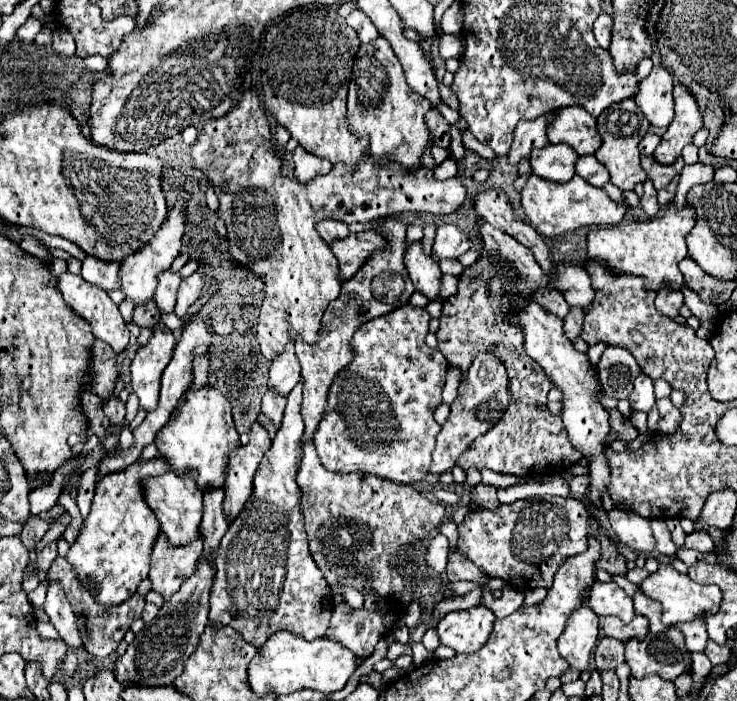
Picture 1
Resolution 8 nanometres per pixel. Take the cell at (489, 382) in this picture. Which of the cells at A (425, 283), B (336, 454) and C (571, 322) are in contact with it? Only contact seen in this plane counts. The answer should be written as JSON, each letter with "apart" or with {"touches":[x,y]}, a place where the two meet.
{"A":"apart","B":{"touches":[434,447]},"C":"apart"}

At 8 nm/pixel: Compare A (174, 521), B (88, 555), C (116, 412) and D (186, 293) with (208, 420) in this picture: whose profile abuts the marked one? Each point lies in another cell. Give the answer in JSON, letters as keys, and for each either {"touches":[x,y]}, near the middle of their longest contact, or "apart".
{"A":{"touches":[188,476]},"B":{"touches":[166,462]},"C":"apart","D":"apart"}

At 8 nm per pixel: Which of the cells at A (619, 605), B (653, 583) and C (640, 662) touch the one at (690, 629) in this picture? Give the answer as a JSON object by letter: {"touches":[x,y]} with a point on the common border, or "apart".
{"A":"apart","B":{"touches":[687,621]},"C":{"touches":[684,639]}}

